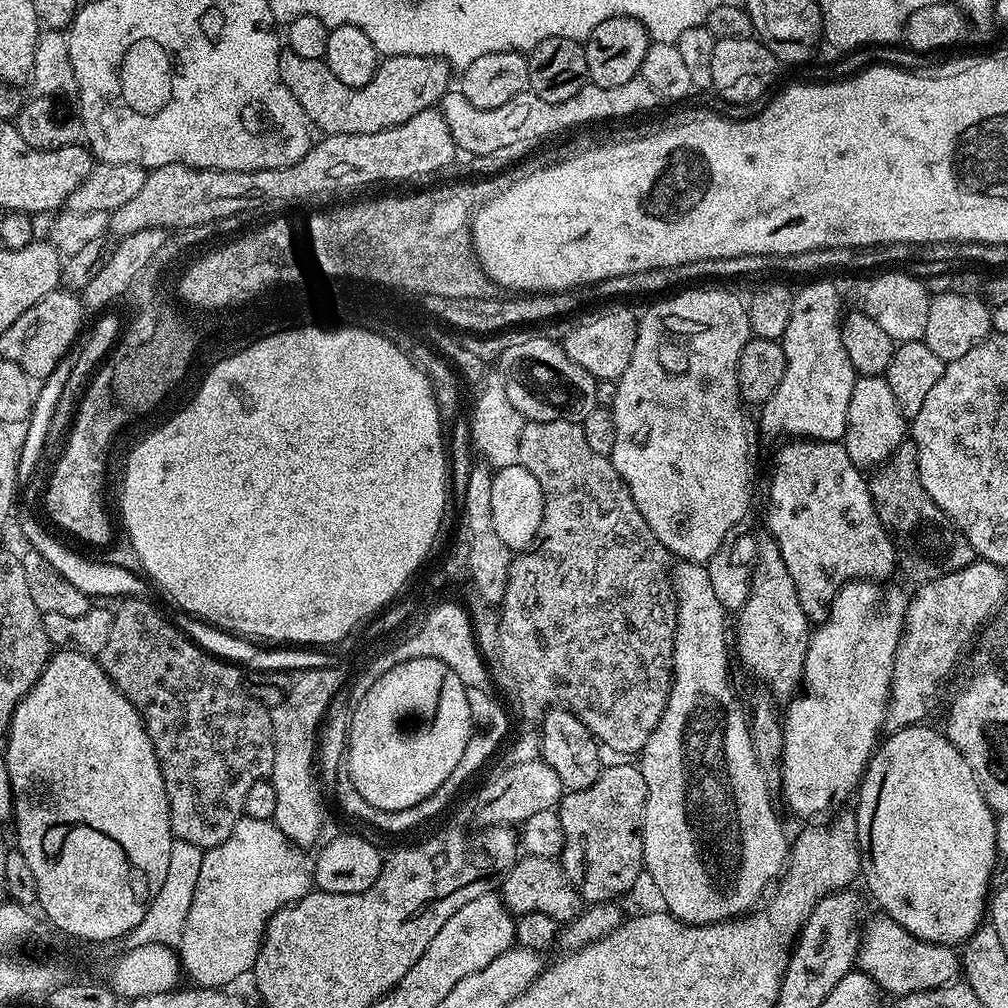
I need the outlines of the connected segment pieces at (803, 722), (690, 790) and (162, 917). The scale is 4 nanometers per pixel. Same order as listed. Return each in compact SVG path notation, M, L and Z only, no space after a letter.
M849 580L843 584L836 597L832 600L832 606L828 609L828 615L815 625L814 631L808 638L806 650L806 662L804 663L804 675L802 677L802 691L793 695L787 701L788 709L782 712L782 727L784 729L784 745L780 755L780 788L784 792L784 800L788 808L796 816L824 816L827 817L833 811L832 804L840 804L848 795L857 791L858 785L864 775L864 769L868 761L872 759L873 752L878 747L878 741L882 736L884 715L888 709L888 695L892 689L892 667L894 666L894 654L898 650L900 635L904 633L904 615L908 609L909 593L903 592L893 582L877 582L874 580Z
M680 562L671 569L672 586L676 594L676 637L672 655L672 689L664 707L662 718L650 734L646 746L638 754L638 767L642 778L646 778L646 806L644 807L644 825L642 826L642 846L644 847L644 872L652 879L656 892L660 895L663 907L674 918L687 924L717 924L723 920L735 920L745 915L761 903L762 897L770 886L779 881L785 871L790 851L790 836L784 833L784 824L772 805L773 789L768 787L764 777L764 768L754 758L754 742L750 738L748 717L743 703L736 701L736 692L732 689L732 676L728 673L728 642L730 646L730 624L724 621L726 610L710 584L710 574L703 564Z
M173 839L170 846L170 863L166 865L166 882L162 882L162 890L150 902L142 922L134 926L126 940L129 945L161 944L167 948L179 945L182 930L186 926L186 914L190 914L190 902L194 900L194 886L198 886L198 873L202 870L202 858L205 849L194 846L190 842Z

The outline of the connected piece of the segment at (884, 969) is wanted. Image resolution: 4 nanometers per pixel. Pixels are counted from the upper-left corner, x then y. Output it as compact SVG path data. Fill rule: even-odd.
M876 914L876 917L867 924L868 921L862 928L856 964L859 971L865 972L870 978L874 978L874 982L878 982L878 986L884 989L889 997L899 998L915 992L941 988L944 984L953 983L961 975L962 960L955 947L946 944L931 944L925 940L920 940L914 934L910 934L910 930L898 926L898 922L894 922L889 916L883 914Z

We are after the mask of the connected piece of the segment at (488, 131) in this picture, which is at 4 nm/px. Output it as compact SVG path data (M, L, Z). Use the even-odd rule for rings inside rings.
M641 78L622 82L622 86L598 86L588 82L578 90L572 98L564 102L546 102L538 97L531 90L526 90L510 102L493 108L479 108L474 106L459 90L449 90L438 105L438 110L446 118L446 126L450 126L450 134L456 142L456 147L461 153L469 152L472 156L492 156L503 148L512 148L515 144L524 144L527 140L540 140L543 136L552 136L555 132L564 132L567 128L576 128L579 124L596 124L599 120L620 120L623 116L636 116L639 112L648 112L658 102L658 95L649 82Z

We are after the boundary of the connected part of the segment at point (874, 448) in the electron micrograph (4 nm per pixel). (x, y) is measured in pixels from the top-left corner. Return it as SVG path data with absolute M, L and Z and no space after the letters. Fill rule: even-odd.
M857 375L854 394L850 394L848 429L844 431L843 445L853 464L861 470L875 469L906 438L906 417L894 398L884 376Z

